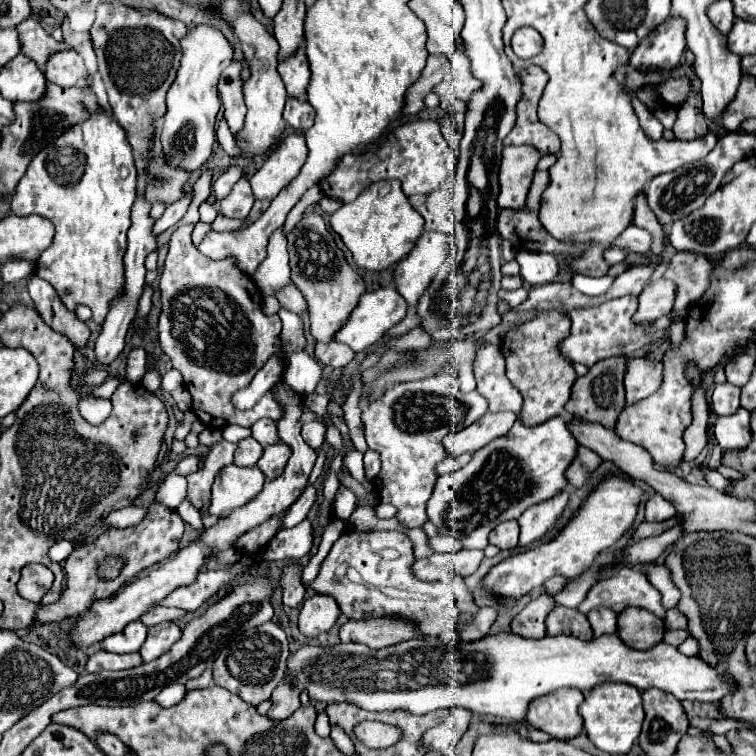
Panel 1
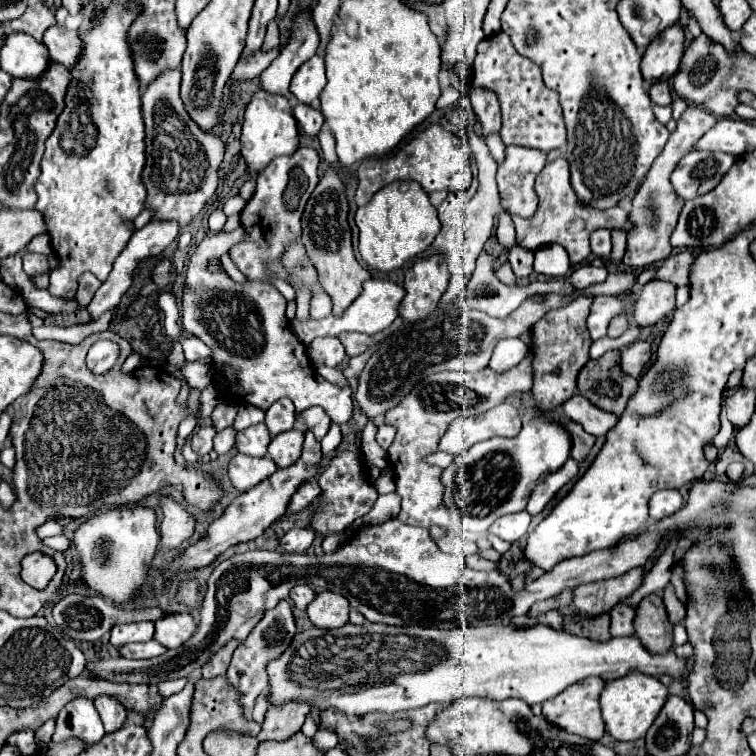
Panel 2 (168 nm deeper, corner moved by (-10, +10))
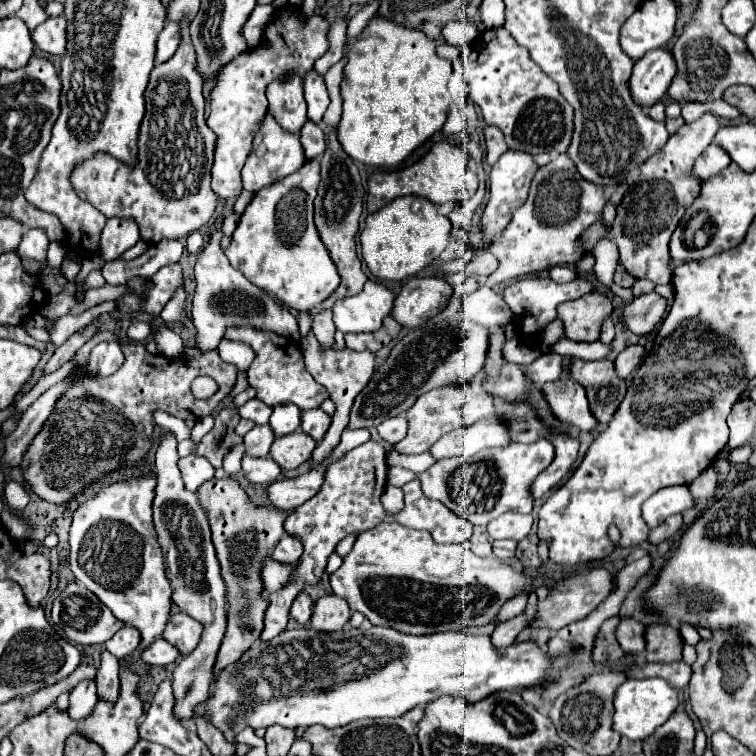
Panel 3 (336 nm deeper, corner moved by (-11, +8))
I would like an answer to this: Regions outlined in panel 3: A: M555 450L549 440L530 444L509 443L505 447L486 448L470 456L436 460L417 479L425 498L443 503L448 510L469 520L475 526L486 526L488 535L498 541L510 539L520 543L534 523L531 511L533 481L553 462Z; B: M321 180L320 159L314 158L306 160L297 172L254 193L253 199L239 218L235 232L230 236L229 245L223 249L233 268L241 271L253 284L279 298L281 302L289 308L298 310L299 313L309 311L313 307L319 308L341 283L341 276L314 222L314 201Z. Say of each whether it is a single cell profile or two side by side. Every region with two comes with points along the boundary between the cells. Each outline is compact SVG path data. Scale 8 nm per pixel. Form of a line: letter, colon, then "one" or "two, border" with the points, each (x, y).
A: two, border (530, 515), (518, 511), (506, 511), (485, 525)
B: one

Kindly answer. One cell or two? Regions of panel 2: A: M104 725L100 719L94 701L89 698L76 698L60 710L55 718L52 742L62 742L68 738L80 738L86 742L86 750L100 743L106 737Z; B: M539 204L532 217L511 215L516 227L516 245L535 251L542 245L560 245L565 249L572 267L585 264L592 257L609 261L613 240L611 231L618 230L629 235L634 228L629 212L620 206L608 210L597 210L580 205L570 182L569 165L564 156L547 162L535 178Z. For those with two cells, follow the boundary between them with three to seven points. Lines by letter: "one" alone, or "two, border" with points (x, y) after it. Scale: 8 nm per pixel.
A: one
B: two, border (610, 231), (605, 228), (597, 229), (589, 237), (590, 254), (592, 256)

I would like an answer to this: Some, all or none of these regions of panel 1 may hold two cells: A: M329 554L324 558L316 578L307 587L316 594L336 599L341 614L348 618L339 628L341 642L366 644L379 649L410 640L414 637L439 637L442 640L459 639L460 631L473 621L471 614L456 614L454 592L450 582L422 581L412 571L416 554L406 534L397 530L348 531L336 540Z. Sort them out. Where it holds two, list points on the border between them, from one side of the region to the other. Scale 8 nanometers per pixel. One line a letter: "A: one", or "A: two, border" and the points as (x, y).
A: two, border (348, 621), (350, 619), (358, 621), (383, 617), (400, 618), (420, 634)

